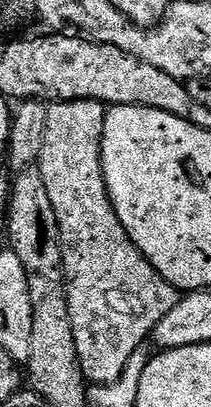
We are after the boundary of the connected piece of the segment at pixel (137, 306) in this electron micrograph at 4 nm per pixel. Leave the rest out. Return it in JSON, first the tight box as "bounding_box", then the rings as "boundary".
{"bounding_box":[39,99,182,384],"boundary":[[[93,99],[63,100],[61,102],[50,102],[48,109],[47,137],[43,145],[39,166],[43,173],[43,182],[47,184],[47,193],[51,196],[51,206],[55,209],[55,221],[59,225],[59,233],[61,234],[61,263],[65,266],[65,284],[67,285],[67,297],[69,298],[69,308],[71,309],[71,325],[75,333],[75,349],[79,353],[79,361],[81,362],[85,378],[90,384],[114,383],[119,381],[119,375],[123,373],[123,369],[127,369],[127,361],[131,361],[131,353],[142,350],[144,343],[141,342],[144,339],[148,340],[152,336],[154,329],[159,325],[159,321],[163,321],[163,317],[167,317],[167,313],[171,313],[171,309],[175,309],[175,305],[181,300],[182,292],[172,287],[153,268],[151,261],[147,261],[147,257],[143,257],[143,253],[135,245],[135,241],[131,241],[127,229],[123,229],[123,225],[111,205],[111,197],[107,193],[105,174],[101,164],[101,142],[103,141],[106,104]]]}

